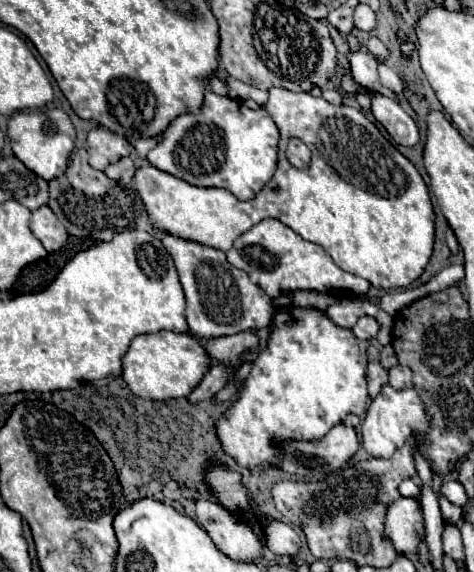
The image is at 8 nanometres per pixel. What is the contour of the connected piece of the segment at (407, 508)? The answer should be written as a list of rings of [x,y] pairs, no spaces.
[[[399,498],[389,504],[385,534],[393,540],[397,552],[417,554],[419,542],[425,538],[425,520],[421,504],[415,498]]]

